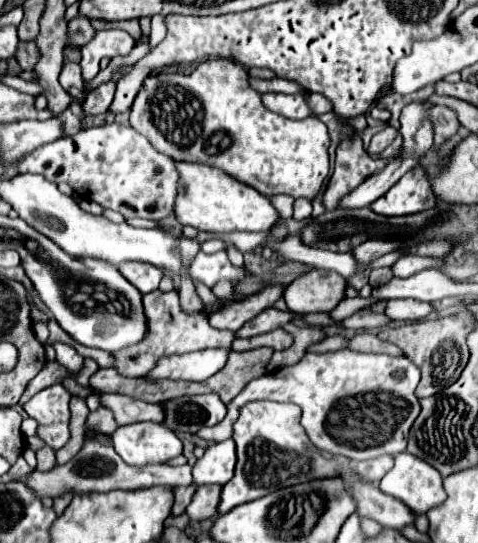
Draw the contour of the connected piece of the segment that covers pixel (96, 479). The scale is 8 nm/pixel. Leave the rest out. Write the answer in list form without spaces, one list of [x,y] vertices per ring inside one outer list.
[[[85,439],[85,445],[81,449],[81,453],[77,453],[77,457],[73,457],[67,465],[63,465],[63,469],[53,467],[51,471],[43,473],[43,471],[35,471],[29,479],[27,485],[31,485],[31,489],[37,491],[39,497],[49,495],[49,497],[59,497],[67,491],[75,491],[75,493],[91,493],[91,491],[111,491],[111,489],[147,489],[151,485],[193,485],[193,475],[191,475],[191,465],[183,465],[183,467],[173,467],[173,465],[145,465],[145,467],[129,467],[127,463],[123,463],[123,459],[117,457],[117,453],[113,451],[113,447],[105,447],[97,441]]]

